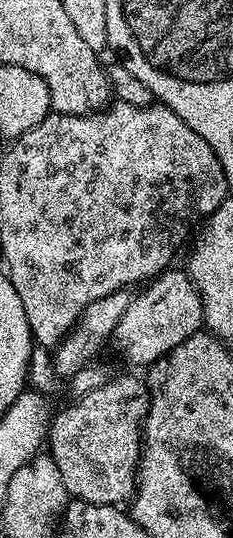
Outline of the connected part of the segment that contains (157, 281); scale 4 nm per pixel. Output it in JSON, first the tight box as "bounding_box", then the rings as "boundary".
{"bounding_box":[112,268,203,365],"boundary":[[[167,268],[142,287],[147,289],[139,288],[139,293],[131,296],[128,311],[124,311],[124,315],[120,315],[120,323],[116,323],[112,345],[130,365],[153,365],[203,328],[202,300],[198,289],[190,282],[189,272],[182,270],[181,273],[174,268]]]}

